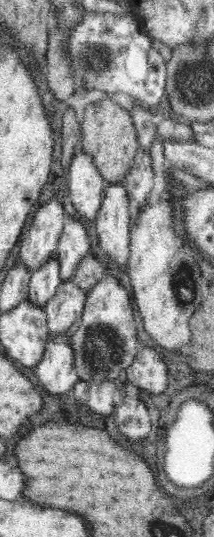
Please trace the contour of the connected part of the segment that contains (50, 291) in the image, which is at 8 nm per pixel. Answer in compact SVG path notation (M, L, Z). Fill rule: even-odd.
M50 258L46 264L31 275L26 300L43 308L61 284L58 260Z

